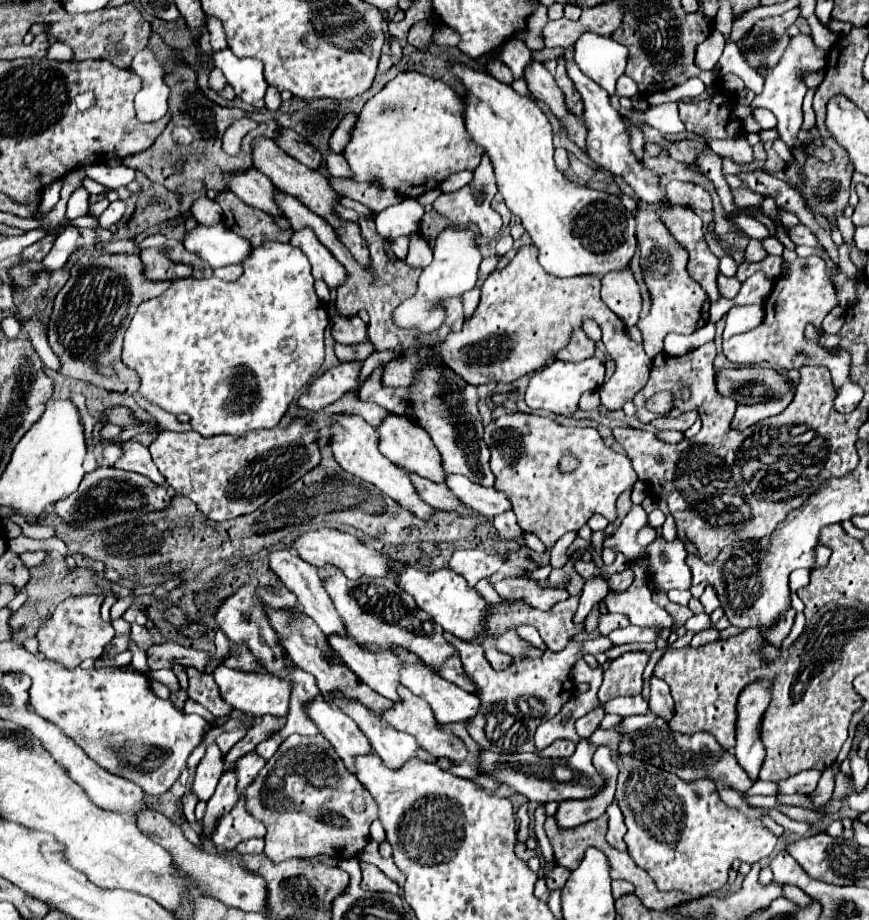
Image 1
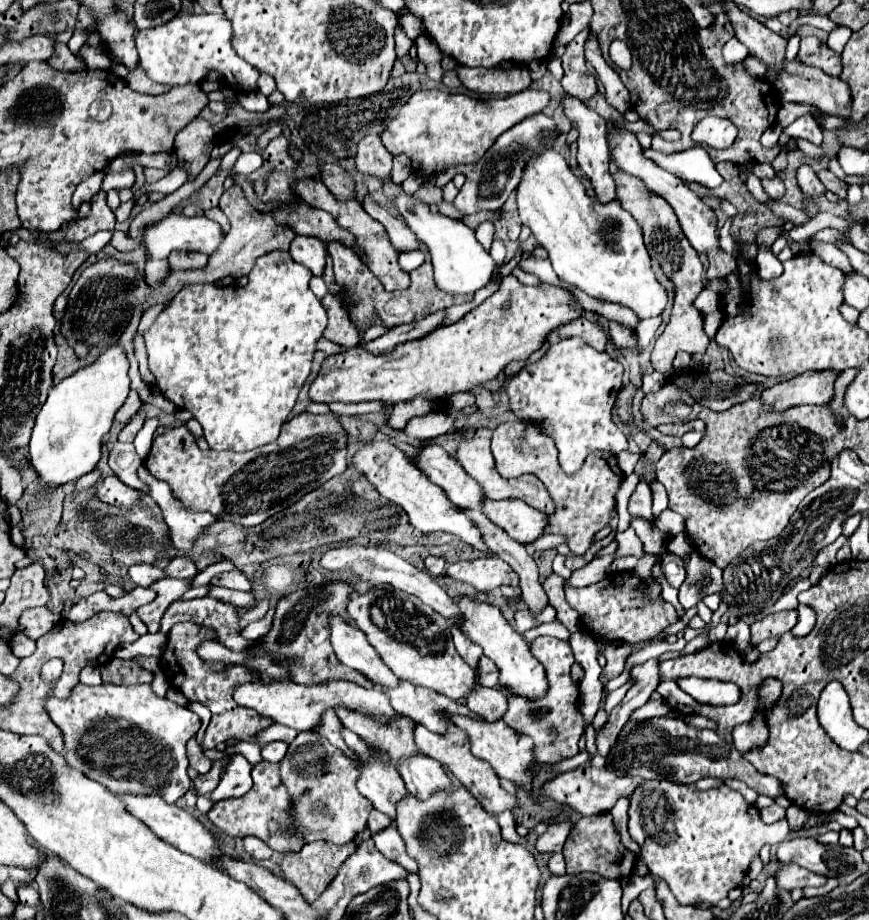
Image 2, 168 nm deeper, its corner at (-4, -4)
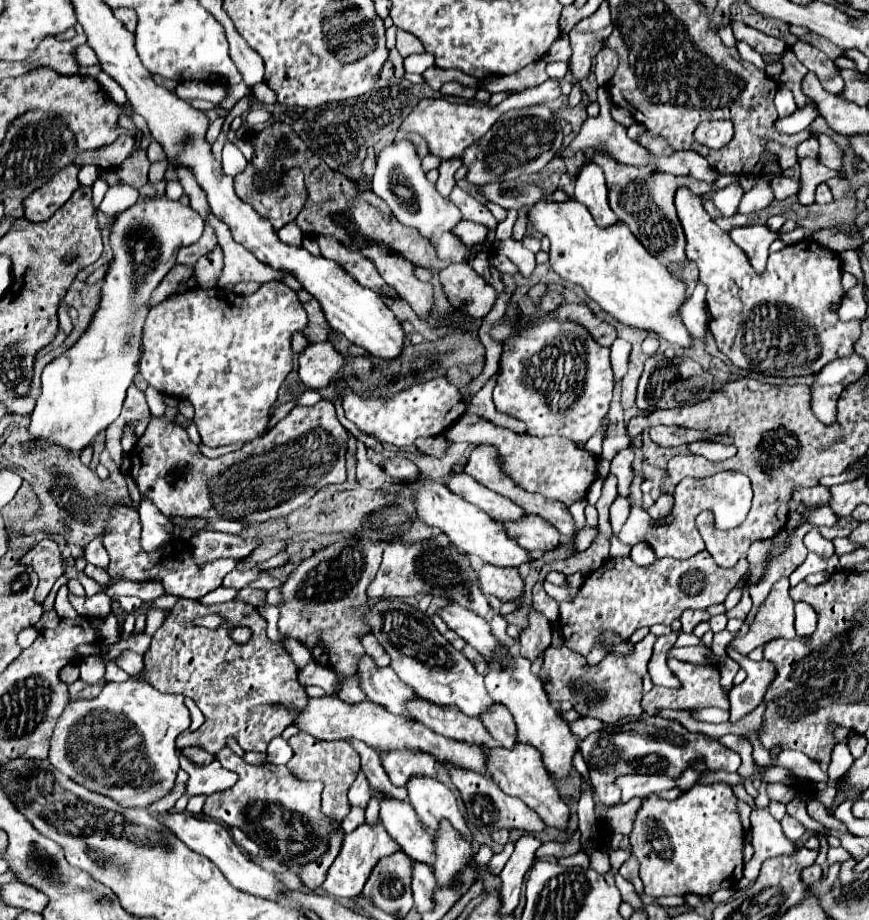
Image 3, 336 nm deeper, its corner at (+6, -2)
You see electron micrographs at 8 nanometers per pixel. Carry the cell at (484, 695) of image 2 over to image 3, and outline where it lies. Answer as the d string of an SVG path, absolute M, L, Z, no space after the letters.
M494 704L494 712L490 716L482 716L482 722L486 724L488 732L496 742L500 742L504 748L514 748L516 746L516 724L510 712L502 708L502 704Z

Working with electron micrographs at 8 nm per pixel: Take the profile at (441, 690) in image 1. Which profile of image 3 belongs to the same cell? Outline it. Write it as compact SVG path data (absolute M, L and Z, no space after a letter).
M518 742L514 750L508 750L508 748L486 748L486 752L490 752L490 774L492 774L494 782L506 794L520 798L530 810L534 810L546 822L546 826L552 826L552 828L558 828L558 830L566 830L568 828L570 810L562 802L562 798L560 798L550 774L546 772L546 768L544 768L544 764L540 760L540 752L536 748Z

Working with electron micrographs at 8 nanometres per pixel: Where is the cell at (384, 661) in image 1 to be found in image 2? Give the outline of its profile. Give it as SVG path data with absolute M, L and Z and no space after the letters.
M402 680L396 688L386 688L386 694L390 698L390 706L404 716L410 716L414 722L426 726L432 732L444 732L446 726L440 720L438 712L454 712L464 716L476 716L472 714L464 704L454 702L434 690L428 690L424 686L416 686L412 682Z

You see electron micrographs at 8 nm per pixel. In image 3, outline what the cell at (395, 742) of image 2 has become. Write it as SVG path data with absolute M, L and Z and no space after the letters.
M390 752L390 756L380 758L392 784L396 786L406 786L410 776L436 776L436 764L432 756L414 756L414 752Z

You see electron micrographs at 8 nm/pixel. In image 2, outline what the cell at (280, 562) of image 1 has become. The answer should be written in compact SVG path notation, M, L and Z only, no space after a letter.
M332 614L330 632L332 632L330 642L334 646L334 652L344 666L350 666L362 672L364 676L368 676L374 684L380 684L382 688L396 686L396 682L400 682L388 670L388 666L384 666L376 650L370 646L366 636L356 626L350 626L342 616Z

